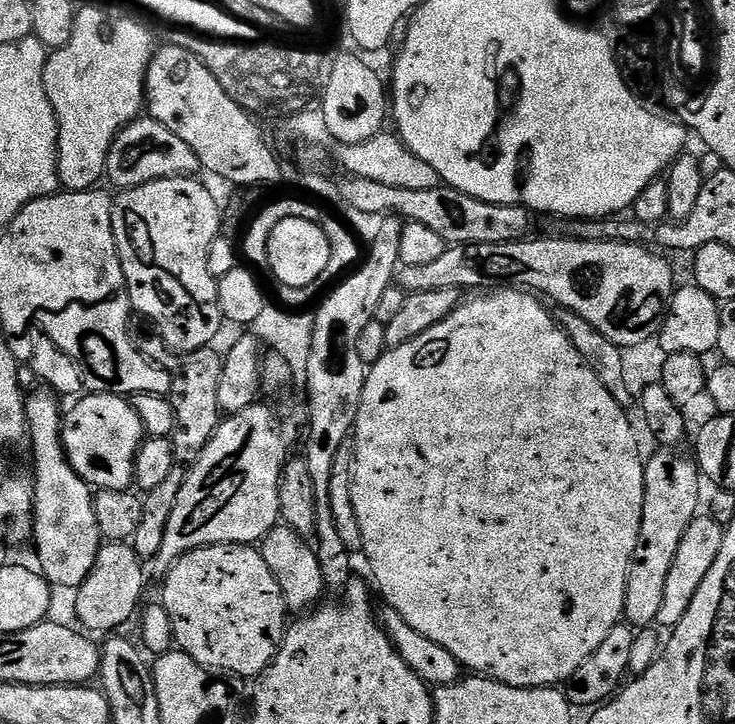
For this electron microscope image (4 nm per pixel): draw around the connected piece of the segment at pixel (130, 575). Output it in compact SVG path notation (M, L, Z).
M105 543L95 559L95 568L78 589L78 614L85 631L110 634L136 612L144 592L144 562L129 543Z

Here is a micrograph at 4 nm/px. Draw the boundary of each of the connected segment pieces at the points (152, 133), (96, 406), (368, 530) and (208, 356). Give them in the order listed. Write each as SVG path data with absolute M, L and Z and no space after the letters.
M137 118L122 129L112 144L108 155L107 179L117 184L117 189L137 188L146 182L175 176L195 177L201 171L198 158L178 134L166 130L162 122L151 118Z
M93 392L84 394L75 401L72 409L67 409L64 421L64 449L68 455L70 466L93 489L129 491L133 487L136 478L136 459L138 452L146 439L146 433L142 426L142 418L132 409L131 403L123 396L115 396L113 392Z
M501 286L501 287L499 287L499 288L497 288L497 289L495 289L495 290L488 290L488 291L485 291L485 292L484 292L484 293L483 293L483 294L476 294L476 295L473 295L473 296L476 296L476 297L474 297L474 298L473 298L473 300L468 300L468 299L465 299L465 300L464 300L464 301L463 301L463 303L461 303L461 305L460 305L460 307L458 307L458 308L456 308L456 309L455 309L455 310L453 310L453 311L452 311L452 312L451 312L451 314L449 314L449 315L448 315L448 317L447 317L447 318L446 318L446 319L444 319L444 320L443 320L443 321L442 321L442 322L438 322L438 326L430 326L430 330L426 330L426 334L418 334L418 338L414 338L414 339L413 339L413 340L411 340L411 341L410 341L410 342L406 342L406 343L405 343L405 344L403 344L403 345L402 345L402 346L398 346L398 347L397 347L397 348L389 348L389 349L388 349L388 351L387 351L387 352L385 352L385 354L384 354L384 356L383 356L383 357L382 357L382 359L381 359L381 360L379 360L379 362L378 362L378 363L377 363L377 364L373 364L373 365L371 365L371 367L369 367L369 368L368 368L368 369L367 369L367 372L366 372L366 375L365 375L365 377L364 377L364 389L363 389L363 390L362 390L362 402L361 402L361 403L360 403L360 405L359 405L359 406L358 406L358 418L357 418L357 419L356 419L356 427L355 427L355 429L354 429L354 439L355 439L355 441L356 441L356 473L355 473L355 474L354 474L354 482L353 482L353 483L352 483L352 493L353 493L353 494L354 494L354 514L355 514L355 515L356 515L356 517L357 517L357 518L358 518L358 530L362 530L362 542L363 542L363 543L364 543L364 546L363 546L363 549L362 549L362 556L365 556L365 558L366 558L366 559L368 559L368 564L369 564L369 566L370 566L370 567L372 567L372 576L373 576L373 578L374 578L374 579L376 579L376 584L377 584L377 585L376 585L376 584L375 584L375 587L376 587L376 588L377 588L377 589L378 589L378 592L379 592L379 588L378 588L378 587L380 587L380 592L381 592L381 594L382 594L382 595L384 595L384 600L385 600L385 601L384 601L384 602L383 602L383 603L384 603L384 604L385 604L385 605L387 605L387 607L390 607L390 608L393 608L393 609L394 609L394 610L398 610L398 614L402 614L402 618L403 618L403 619L404 619L404 621L406 621L406 623L407 623L407 624L409 624L409 625L410 625L410 626L414 626L414 630L418 630L418 634L422 634L422 638L430 638L430 642L438 642L438 646L443 646L443 647L444 647L444 648L445 648L445 649L446 649L446 650L450 650L450 654L454 654L454 658L458 658L458 662L459 662L459 663L460 663L460 664L461 664L461 666L463 666L463 667L464 667L464 668L465 668L465 669L467 669L467 671L468 671L468 672L469 672L469 673L472 673L472 674L479 674L479 675L482 675L482 676L486 676L486 677L488 677L488 679L489 679L489 680L497 680L497 681L498 681L498 682L502 682L502 683L503 683L503 684L505 684L505 685L506 685L506 686L518 686L518 687L519 687L519 688L551 688L551 687L553 687L553 686L560 686L560 685L563 685L563 684L564 684L564 683L565 683L565 682L567 682L567 681L569 681L569 680L571 680L571 678L572 678L572 676L573 676L573 675L574 675L574 673L576 673L576 671L577 671L577 670L578 670L578 666L582 666L582 662L586 662L586 658L590 658L590 654L594 654L594 650L598 650L598 646L602 646L602 641L604 641L604 639L605 639L605 638L606 638L606 634L610 634L610 630L614 630L614 626L615 626L615 625L616 625L616 624L619 624L619 623L621 623L621 620L622 620L622 617L623 617L623 614L624 614L624 603L625 603L625 602L626 602L626 582L627 582L627 581L628 581L628 571L629 571L629 570L630 570L630 562L631 562L631 561L632 561L632 555L633 555L633 554L634 554L634 550L635 550L635 549L636 549L636 547L637 547L637 546L638 546L638 534L639 534L639 533L640 533L640 531L641 531L641 530L642 530L642 506L643 506L643 505L644 505L644 465L645 465L645 463L646 463L646 456L645 456L645 453L643 453L643 454L642 454L642 453L640 453L640 444L639 444L639 442L638 442L638 441L636 441L636 432L635 432L635 430L634 430L634 429L632 429L632 424L631 424L631 422L630 422L630 421L628 421L628 415L629 415L629 413L628 413L628 412L627 412L627 411L626 411L626 410L625 410L625 408L624 408L624 407L623 407L623 406L621 406L621 404L619 404L619 402L617 402L617 400L616 400L616 399L615 399L615 398L614 398L614 394L610 394L610 390L606 390L606 386L602 386L602 382L598 382L598 374L597 374L597 373L596 373L596 371L595 371L595 370L593 370L593 369L592 369L592 368L591 368L591 367L590 367L590 366L589 366L589 364L588 364L588 363L587 363L587 362L586 362L586 361L584 361L584 359L583 359L583 358L582 358L582 354L578 354L578 350L577 350L577 349L576 349L576 347L575 347L575 346L574 346L574 342L570 342L570 338L569 338L569 337L568 337L568 336L567 336L567 334L566 334L566 333L564 333L564 329L563 329L563 328L561 328L561 327L560 327L560 325L559 325L559 323L558 323L558 320L557 320L557 317L556 317L556 316L555 316L555 315L554 315L554 316L553 316L553 317L552 317L552 316L551 316L551 314L550 314L550 313L548 313L548 312L547 312L547 310L546 310L546 309L544 309L544 308L543 308L543 306L542 306L542 305L540 305L540 304L539 304L539 302L540 302L540 303L541 303L541 301L540 301L540 300L539 300L539 299L537 299L537 297L536 297L536 296L535 296L535 295L533 295L533 293L532 293L532 292L531 292L531 291L528 291L528 290L521 290L521 289L518 289L518 288L514 288L514 287L511 287L511 286Z
M215 347L199 348L183 357L184 365L175 369L170 399L176 415L176 430L171 437L176 449L176 463L180 466L191 466L198 462L202 450L214 438L222 419L218 406L218 386L222 383L224 356L215 352Z

